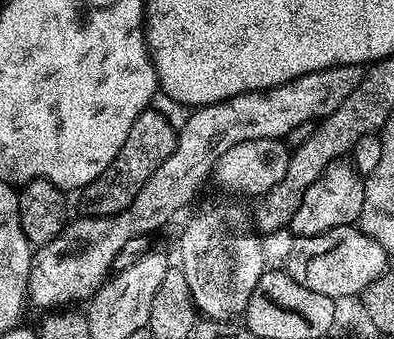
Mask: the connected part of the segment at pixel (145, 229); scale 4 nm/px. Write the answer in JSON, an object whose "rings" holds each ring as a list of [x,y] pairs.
{"rings":[[[355,65],[319,69],[315,73],[307,73],[290,83],[284,83],[266,91],[252,91],[236,95],[223,103],[212,103],[186,114],[189,116],[186,117],[185,124],[180,124],[177,132],[177,144],[171,157],[167,157],[167,161],[163,161],[163,165],[159,165],[159,169],[155,169],[155,173],[151,173],[151,177],[147,177],[147,185],[143,185],[143,189],[139,189],[135,201],[131,201],[131,205],[127,205],[127,209],[123,209],[118,215],[80,217],[81,219],[75,220],[74,223],[73,220],[66,222],[59,237],[55,237],[55,241],[34,250],[33,264],[29,274],[28,302],[32,306],[34,303],[37,307],[51,307],[47,309],[65,309],[70,306],[69,302],[77,303],[80,299],[82,301],[92,299],[94,293],[105,284],[106,279],[110,278],[113,262],[119,249],[123,249],[123,245],[127,245],[127,241],[131,241],[131,237],[152,236],[153,231],[167,226],[196,197],[197,190],[205,183],[205,178],[208,175],[210,178],[214,174],[217,162],[223,157],[223,153],[227,153],[227,149],[235,149],[235,145],[239,145],[243,141],[284,140],[285,135],[291,134],[296,127],[301,127],[304,123],[313,125],[326,119],[331,113],[335,113],[335,109],[339,109],[339,105],[343,105],[343,101],[347,101],[347,97],[351,97],[351,93],[355,93],[355,85],[359,85],[359,81],[363,81],[364,76],[364,70]]]}

